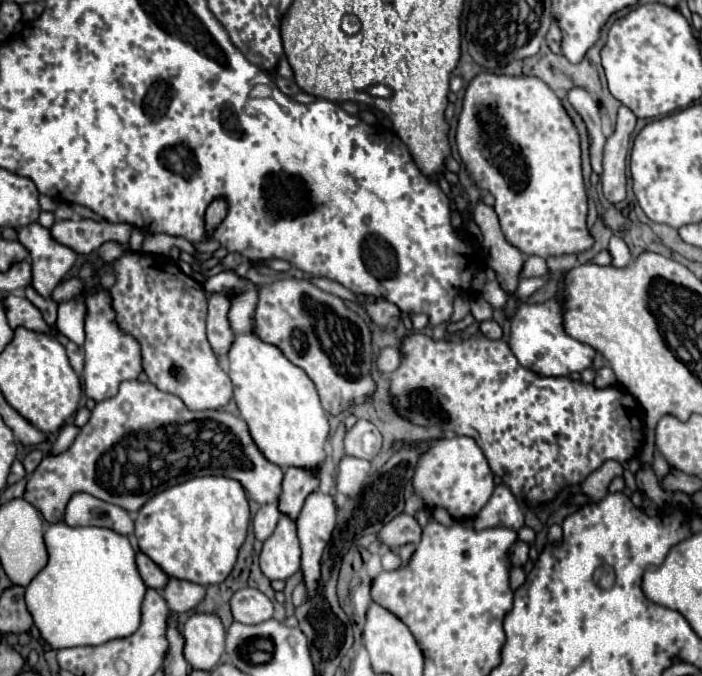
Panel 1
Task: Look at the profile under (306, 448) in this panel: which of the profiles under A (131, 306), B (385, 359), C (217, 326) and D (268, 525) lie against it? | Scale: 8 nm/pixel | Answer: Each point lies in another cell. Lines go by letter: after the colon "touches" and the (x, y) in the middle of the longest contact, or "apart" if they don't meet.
A: touches (231, 381)
B: apart
C: touches (229, 319)
D: apart

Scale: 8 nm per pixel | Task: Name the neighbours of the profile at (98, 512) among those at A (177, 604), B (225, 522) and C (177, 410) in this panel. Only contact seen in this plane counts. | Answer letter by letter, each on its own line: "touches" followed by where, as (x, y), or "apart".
A: apart
B: touches (134, 526)
C: touches (96, 498)

